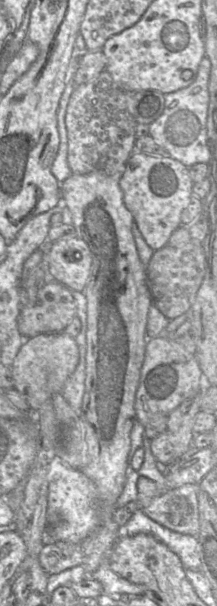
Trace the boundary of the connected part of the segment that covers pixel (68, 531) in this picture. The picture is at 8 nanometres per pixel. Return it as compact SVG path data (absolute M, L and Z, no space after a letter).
M56 456L49 463L47 480L47 527L42 536L43 545L56 541L81 542L98 523L98 494L94 482L81 470L71 468Z

